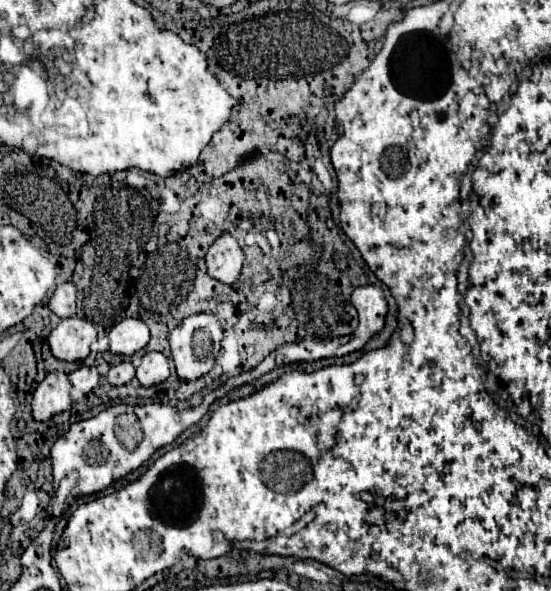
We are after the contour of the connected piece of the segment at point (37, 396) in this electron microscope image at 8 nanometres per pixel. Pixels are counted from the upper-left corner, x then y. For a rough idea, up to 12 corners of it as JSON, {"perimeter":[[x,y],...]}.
{"perimeter":[[49,373],[33,393],[33,419],[71,407],[65,373]]}

